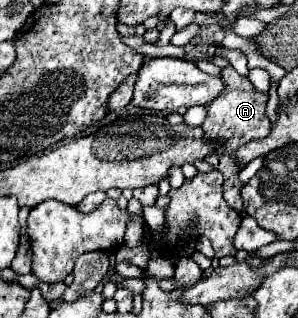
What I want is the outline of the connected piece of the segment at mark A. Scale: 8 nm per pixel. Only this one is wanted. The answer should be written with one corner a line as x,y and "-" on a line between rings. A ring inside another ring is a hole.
230,65
222,69
220,77
224,81
224,91
216,97
216,101
210,101
206,107
208,115
200,125
204,131
204,137
208,137
208,141
220,141
224,149
236,149
236,145
244,145
244,141
266,137
270,129
270,121
266,117
268,95
258,93
248,81
248,77
238,75

